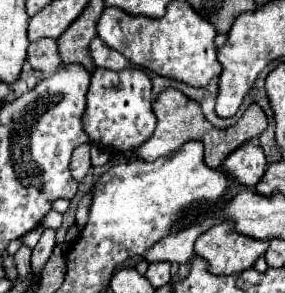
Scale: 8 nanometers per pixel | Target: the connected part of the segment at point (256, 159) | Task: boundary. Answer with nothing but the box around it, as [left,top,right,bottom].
[222,142,266,186]

